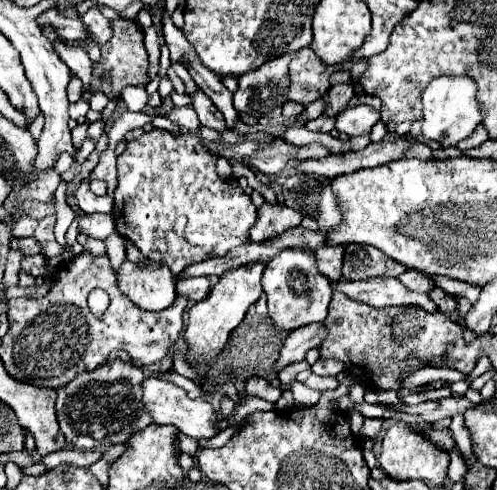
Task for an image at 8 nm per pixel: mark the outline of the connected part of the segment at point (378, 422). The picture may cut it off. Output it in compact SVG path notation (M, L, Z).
M365 419L363 427L361 427L361 437L375 437L381 431L383 419Z

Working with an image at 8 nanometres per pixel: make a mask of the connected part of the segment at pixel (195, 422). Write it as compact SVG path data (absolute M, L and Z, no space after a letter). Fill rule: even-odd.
M149 377L143 381L143 405L147 407L147 411L153 417L153 423L157 425L175 425L181 433L193 437L193 439L211 439L215 433L215 425L217 425L217 415L215 409L203 401L203 399L189 399L187 393L167 381Z

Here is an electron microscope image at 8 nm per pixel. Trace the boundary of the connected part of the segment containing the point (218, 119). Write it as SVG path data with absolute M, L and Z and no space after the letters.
M199 87L195 89L195 93L191 93L191 99L193 99L193 109L195 109L197 115L199 115L201 125L211 127L211 129L215 129L215 131L219 131L219 133L221 133L223 129L227 129L221 111L213 105L213 101L211 101Z

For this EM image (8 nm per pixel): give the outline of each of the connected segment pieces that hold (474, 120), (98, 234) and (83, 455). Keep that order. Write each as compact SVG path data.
M439 77L423 91L423 137L437 141L441 147L455 147L461 139L469 137L481 123L475 99L475 83L469 77Z
M111 213L107 215L77 215L77 223L79 223L79 233L85 233L89 237L105 240L111 233L115 231L115 219Z
M61 449L51 455L43 457L43 463L47 467L57 467L59 463L67 463L73 467L91 467L101 459L101 451L79 451L79 449Z

